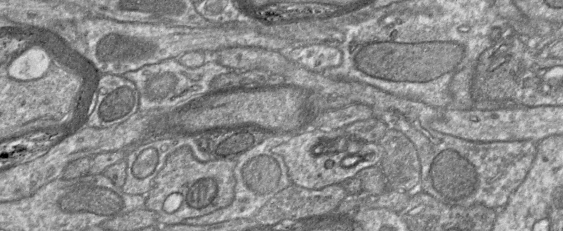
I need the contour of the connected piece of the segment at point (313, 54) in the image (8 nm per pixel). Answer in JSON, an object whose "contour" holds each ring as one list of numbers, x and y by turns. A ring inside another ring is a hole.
{"contour":[[322,44,290,48,286,51,286,55,289,60,318,73,339,66,342,62,339,48]]}

